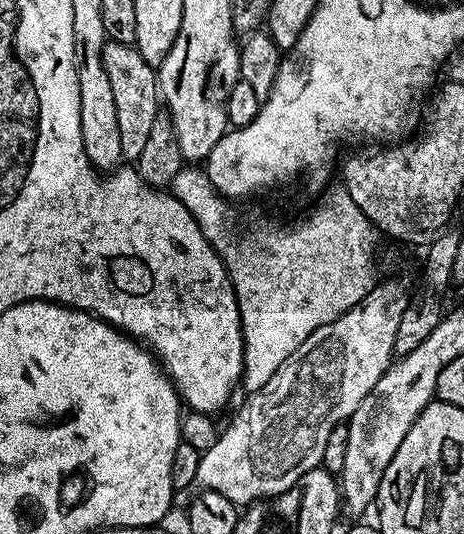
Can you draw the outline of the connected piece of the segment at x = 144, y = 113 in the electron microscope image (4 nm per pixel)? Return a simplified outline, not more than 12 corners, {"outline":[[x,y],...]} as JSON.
{"outline":[[108,41],[103,63],[123,158],[138,160],[161,113],[156,67]]}

